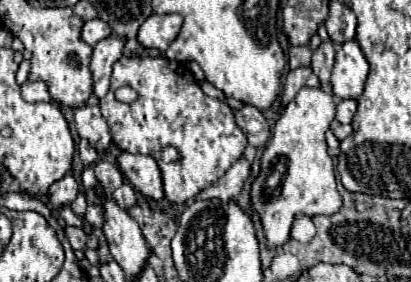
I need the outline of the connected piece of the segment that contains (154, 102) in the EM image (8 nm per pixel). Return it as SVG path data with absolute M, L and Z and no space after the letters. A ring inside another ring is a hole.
M121 57L113 65L111 89L101 99L99 107L109 125L113 143L119 149L151 155L159 163L165 197L173 203L187 203L221 179L243 155L247 145L247 137L235 125L231 107L219 99L207 97L183 63L171 63L165 57ZM121 85L129 85L139 93L135 103L125 105L115 99L113 91ZM165 145L173 145L179 151L179 161L161 161Z

